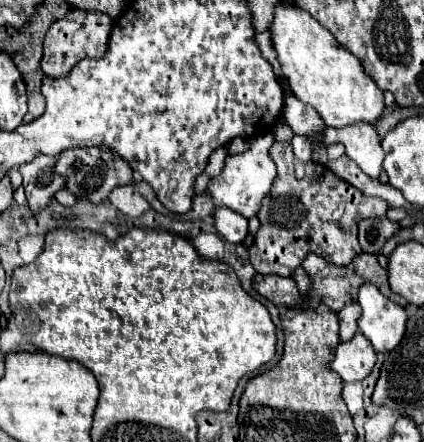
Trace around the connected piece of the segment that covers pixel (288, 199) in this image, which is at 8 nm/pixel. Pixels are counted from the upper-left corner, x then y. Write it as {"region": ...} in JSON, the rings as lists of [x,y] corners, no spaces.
{"region":[[[273,143],[271,157],[277,165],[277,179],[273,183],[271,193],[261,203],[261,211],[257,215],[261,219],[261,229],[255,235],[255,243],[249,247],[251,263],[257,269],[257,273],[273,273],[273,275],[289,277],[303,263],[307,253],[315,253],[331,265],[339,265],[339,267],[349,265],[361,253],[359,239],[357,239],[357,223],[365,217],[383,217],[383,213],[387,213],[389,209],[387,201],[363,195],[347,181],[335,177],[335,173],[331,173],[331,169],[327,169],[321,163],[315,161],[303,163],[295,159],[291,145]]]}

